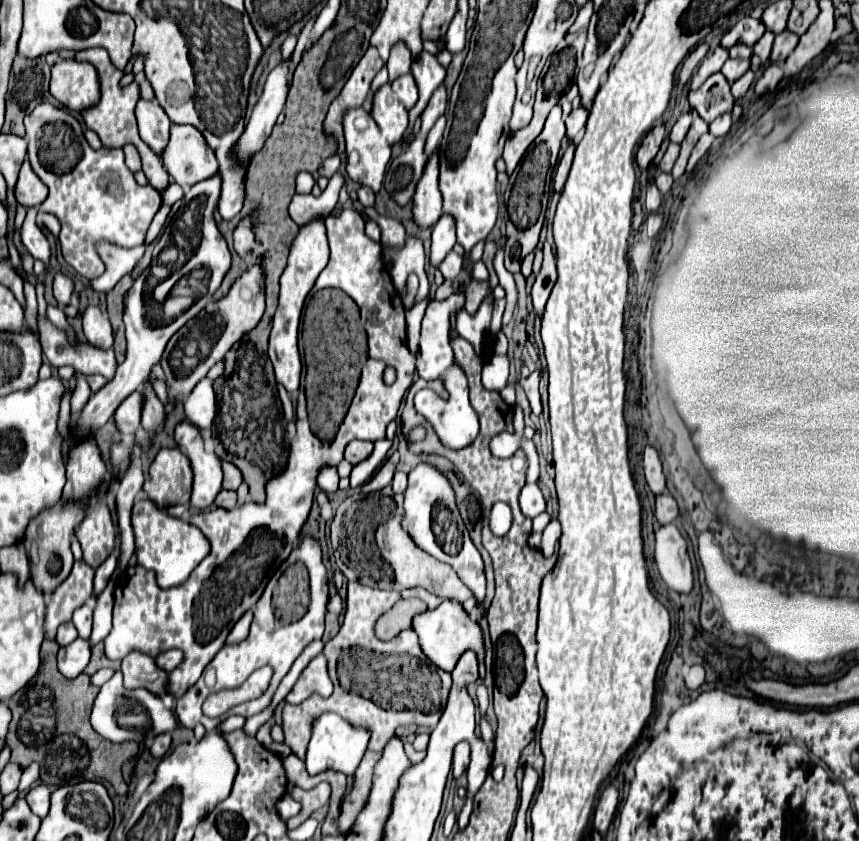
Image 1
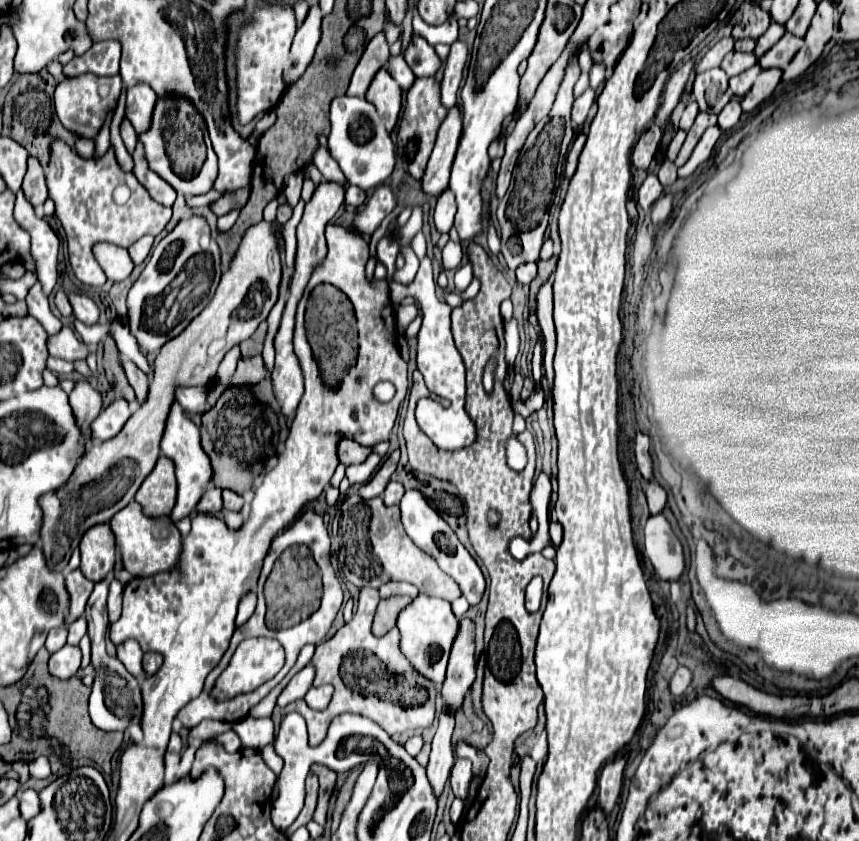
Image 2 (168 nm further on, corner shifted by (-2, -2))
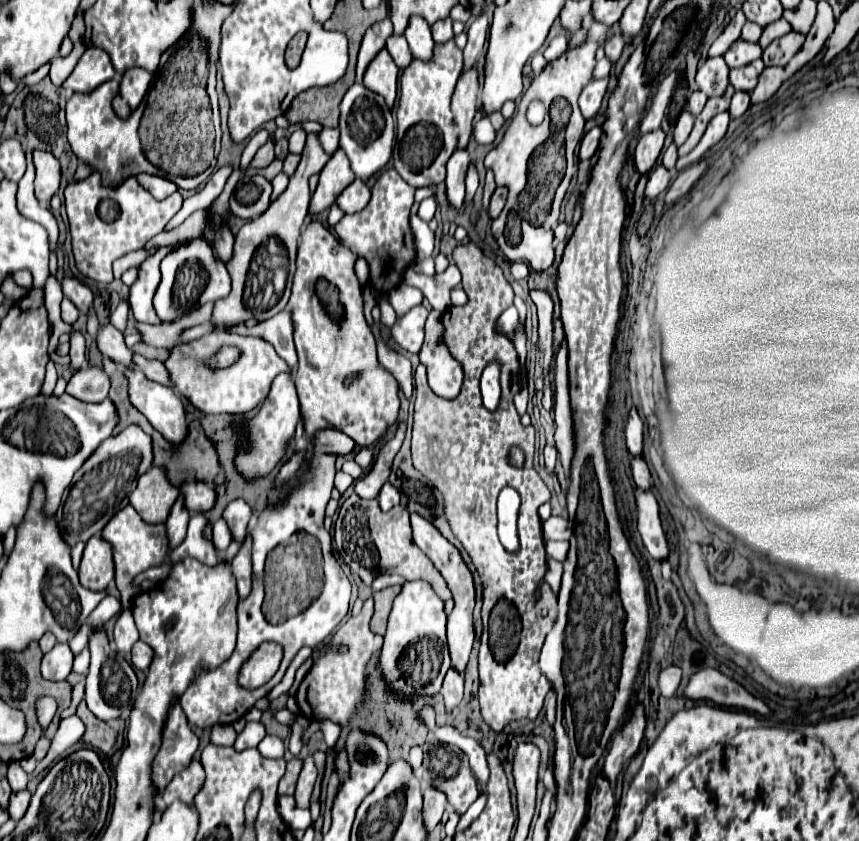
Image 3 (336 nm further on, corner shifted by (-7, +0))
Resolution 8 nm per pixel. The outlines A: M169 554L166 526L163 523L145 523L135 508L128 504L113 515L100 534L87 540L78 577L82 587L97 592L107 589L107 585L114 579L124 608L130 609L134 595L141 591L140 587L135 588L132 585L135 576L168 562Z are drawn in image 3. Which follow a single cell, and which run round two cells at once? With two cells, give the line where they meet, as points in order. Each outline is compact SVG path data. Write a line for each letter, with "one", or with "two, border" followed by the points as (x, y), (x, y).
A: two, border (99, 535), (111, 546), (114, 578)

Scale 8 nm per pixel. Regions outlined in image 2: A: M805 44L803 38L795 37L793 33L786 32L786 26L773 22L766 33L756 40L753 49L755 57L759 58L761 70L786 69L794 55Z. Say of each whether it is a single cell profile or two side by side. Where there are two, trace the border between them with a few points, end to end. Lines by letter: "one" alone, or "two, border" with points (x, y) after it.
A: two, border (786, 33), (772, 46), (761, 58)

